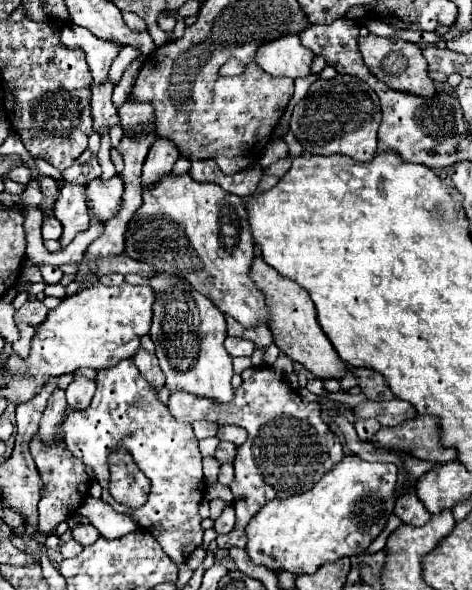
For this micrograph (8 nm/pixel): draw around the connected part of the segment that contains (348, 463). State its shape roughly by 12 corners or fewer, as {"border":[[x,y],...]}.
{"border":[[347,454],[247,524],[255,564],[313,574],[365,552],[397,466]]}

